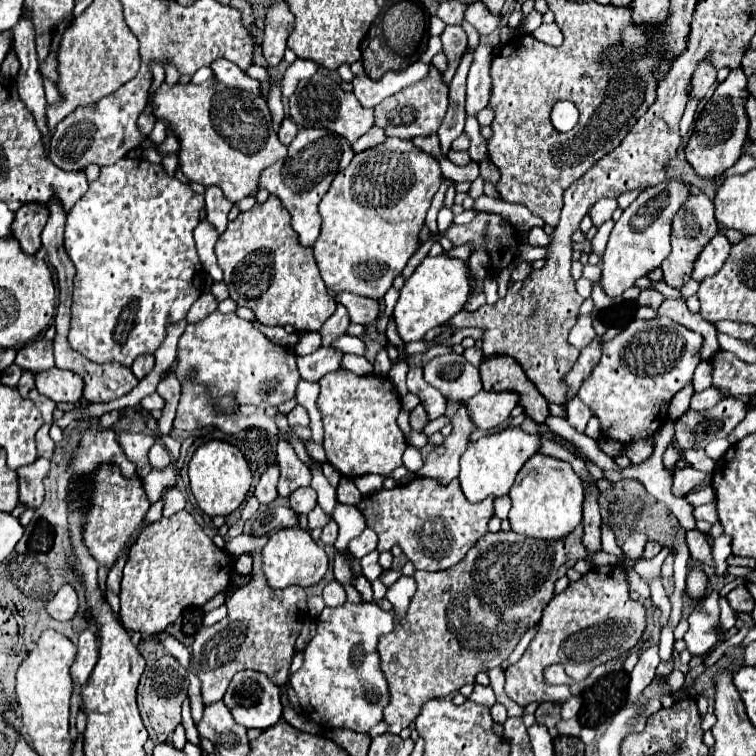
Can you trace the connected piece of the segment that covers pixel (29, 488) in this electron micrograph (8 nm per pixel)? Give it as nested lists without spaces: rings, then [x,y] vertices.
[[[39,457],[31,465],[19,467],[19,503],[23,503],[29,509],[37,509],[43,503],[43,485],[41,481],[49,473],[49,459]]]

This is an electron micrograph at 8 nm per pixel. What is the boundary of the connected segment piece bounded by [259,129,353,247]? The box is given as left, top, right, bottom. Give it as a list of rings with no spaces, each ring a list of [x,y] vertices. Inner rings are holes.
[[[299,129],[299,135],[287,147],[285,163],[277,161],[275,165],[263,169],[263,177],[259,177],[259,189],[267,189],[271,195],[279,197],[283,207],[291,213],[291,227],[297,233],[297,239],[303,247],[313,247],[319,231],[321,217],[317,211],[319,201],[327,193],[337,171],[345,169],[353,157],[353,149],[347,139],[337,137],[325,129]]]

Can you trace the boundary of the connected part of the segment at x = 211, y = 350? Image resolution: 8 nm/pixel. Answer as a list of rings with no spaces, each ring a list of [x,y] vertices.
[[[215,311],[197,323],[189,323],[179,339],[177,353],[179,379],[195,369],[195,381],[207,385],[213,397],[233,391],[239,405],[255,405],[259,409],[279,405],[295,397],[297,383],[301,381],[295,365],[295,353],[271,343],[249,321],[239,319],[235,313],[223,315]]]

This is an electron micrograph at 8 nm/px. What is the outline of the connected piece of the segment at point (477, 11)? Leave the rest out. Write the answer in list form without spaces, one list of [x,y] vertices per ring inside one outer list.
[[[483,1],[469,3],[467,9],[465,9],[465,19],[479,31],[479,35],[489,35],[489,33],[493,33],[495,29],[499,29],[499,23],[501,23],[501,15],[491,13],[491,11],[483,5]]]

